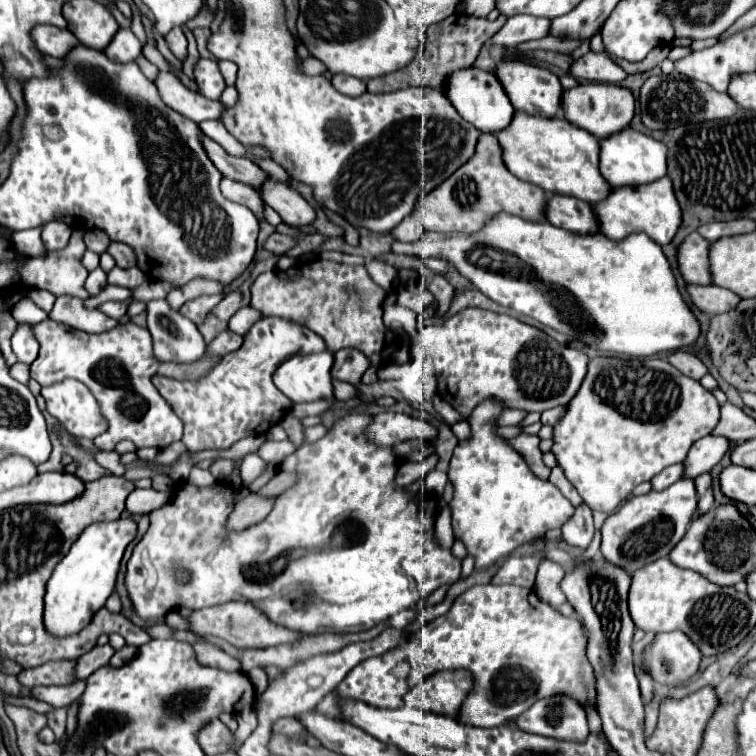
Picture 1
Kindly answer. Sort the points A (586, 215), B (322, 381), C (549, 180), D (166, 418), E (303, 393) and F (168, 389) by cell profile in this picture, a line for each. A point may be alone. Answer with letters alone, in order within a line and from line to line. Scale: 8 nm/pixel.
A
B E
C
D
F

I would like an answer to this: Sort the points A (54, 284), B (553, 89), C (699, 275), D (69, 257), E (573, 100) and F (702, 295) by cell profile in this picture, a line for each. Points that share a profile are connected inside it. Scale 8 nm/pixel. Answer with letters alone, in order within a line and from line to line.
A D
B
C
E
F

